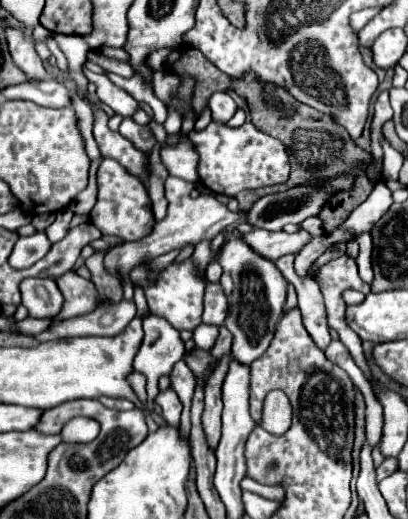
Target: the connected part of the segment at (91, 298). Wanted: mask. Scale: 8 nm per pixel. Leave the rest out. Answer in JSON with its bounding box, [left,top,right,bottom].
[56,270,98,320]

